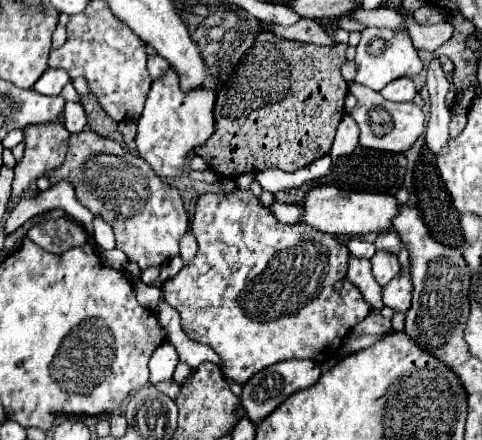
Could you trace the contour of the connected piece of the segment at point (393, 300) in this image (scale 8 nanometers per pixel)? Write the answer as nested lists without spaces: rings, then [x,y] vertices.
[[[410,268],[400,270],[400,274],[384,286],[384,306],[396,310],[396,312],[406,312],[410,308],[412,300],[412,282],[410,282]]]

